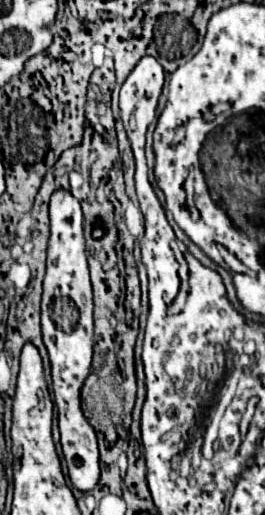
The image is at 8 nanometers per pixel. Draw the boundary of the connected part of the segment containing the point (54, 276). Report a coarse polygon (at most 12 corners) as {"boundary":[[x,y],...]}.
{"boundary":[[50,198],[42,342],[68,476],[100,478],[80,408],[92,364],[92,284],[78,200]]}

